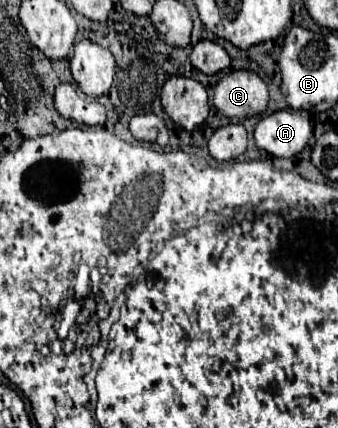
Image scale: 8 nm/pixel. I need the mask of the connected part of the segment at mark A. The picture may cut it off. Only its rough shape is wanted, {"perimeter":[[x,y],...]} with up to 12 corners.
{"perimeter":[[275,111],[255,127],[259,149],[293,157],[309,141],[309,119]]}

